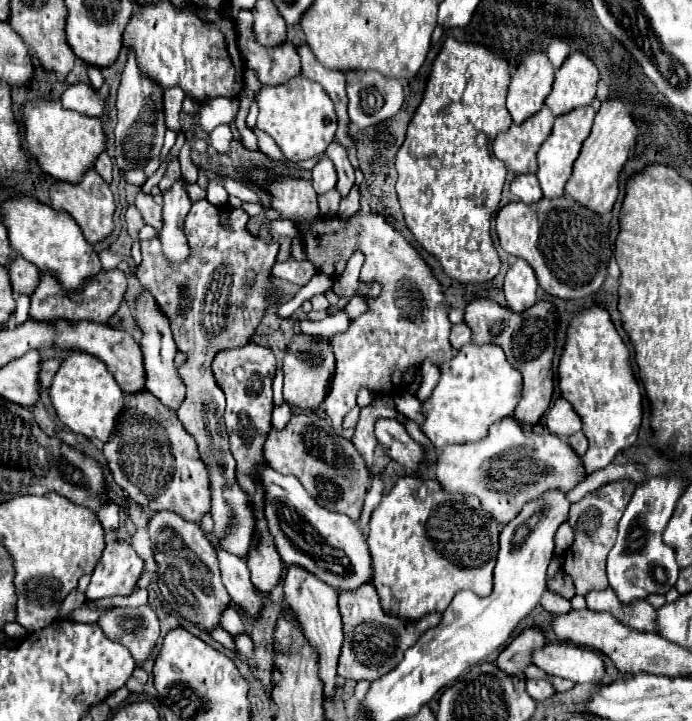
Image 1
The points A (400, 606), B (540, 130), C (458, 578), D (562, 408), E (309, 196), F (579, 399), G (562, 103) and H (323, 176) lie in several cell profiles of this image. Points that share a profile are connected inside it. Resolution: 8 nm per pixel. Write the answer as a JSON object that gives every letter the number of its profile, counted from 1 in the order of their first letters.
{"A":1,"B":2,"C":1,"D":3,"E":4,"F":5,"G":6,"H":7}

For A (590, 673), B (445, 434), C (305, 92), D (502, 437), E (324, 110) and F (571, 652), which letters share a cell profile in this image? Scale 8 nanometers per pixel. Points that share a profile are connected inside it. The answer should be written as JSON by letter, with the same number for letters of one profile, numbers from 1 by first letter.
{"A":1,"B":2,"C":3,"D":4,"E":3,"F":1}

